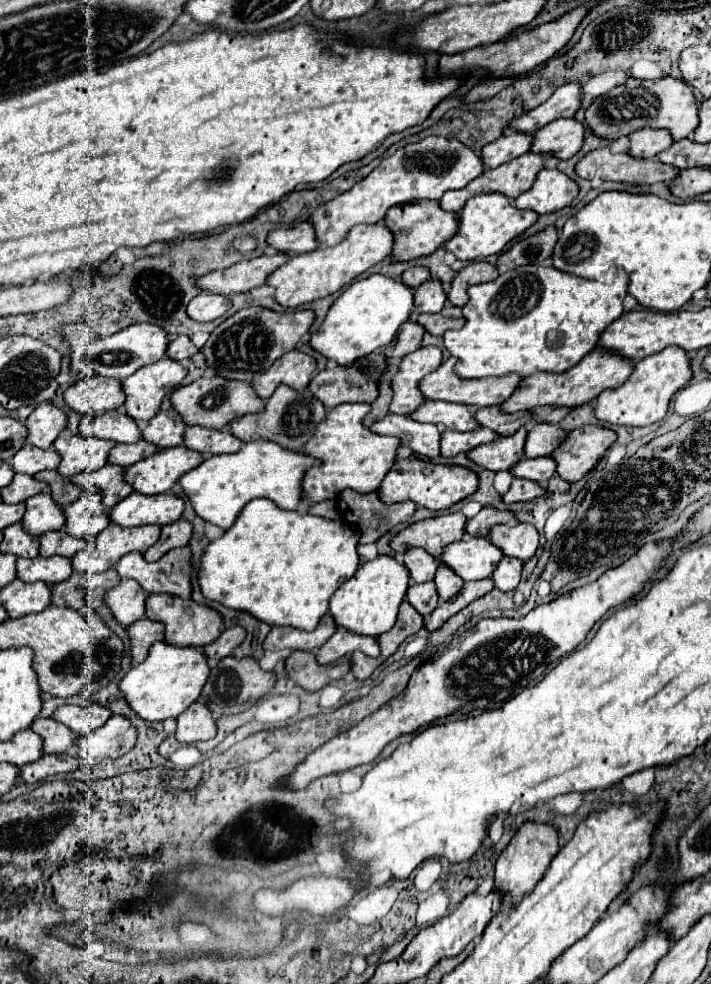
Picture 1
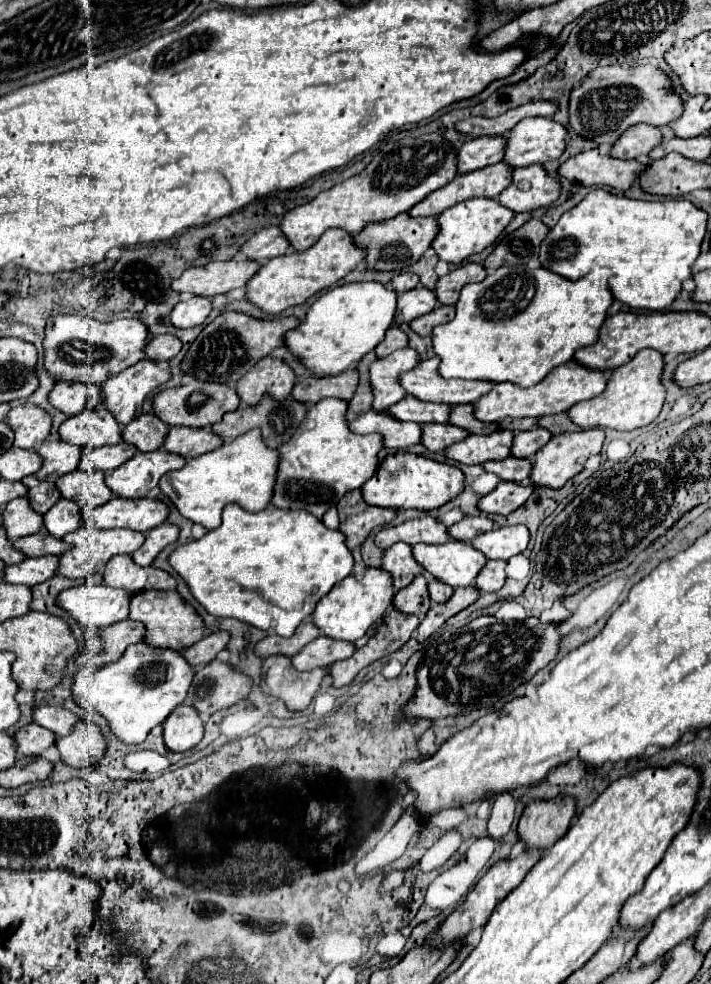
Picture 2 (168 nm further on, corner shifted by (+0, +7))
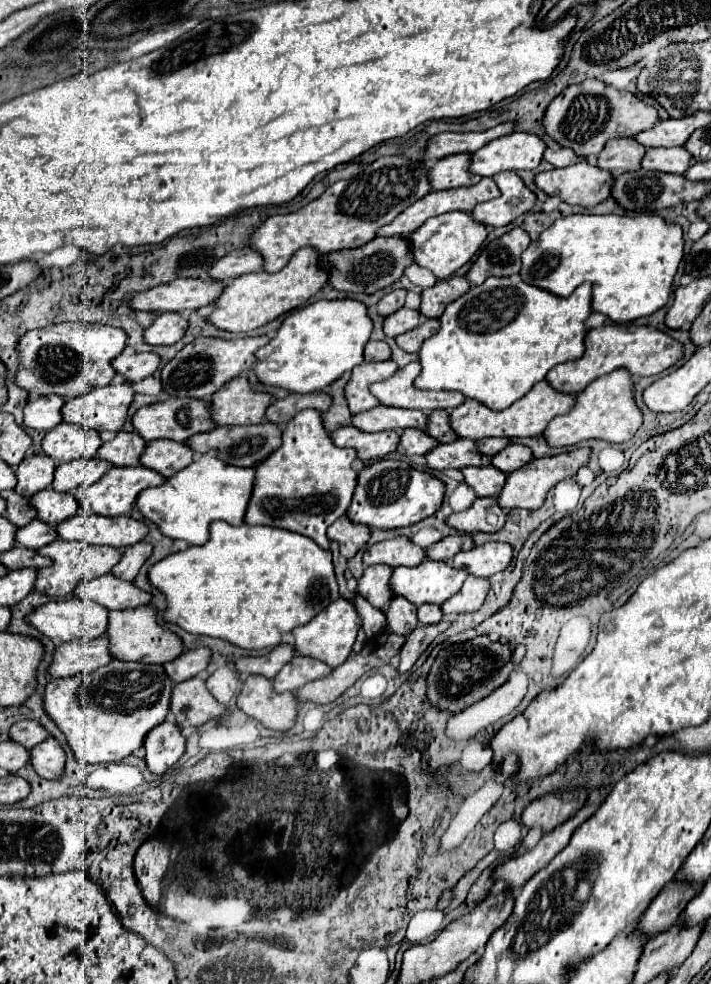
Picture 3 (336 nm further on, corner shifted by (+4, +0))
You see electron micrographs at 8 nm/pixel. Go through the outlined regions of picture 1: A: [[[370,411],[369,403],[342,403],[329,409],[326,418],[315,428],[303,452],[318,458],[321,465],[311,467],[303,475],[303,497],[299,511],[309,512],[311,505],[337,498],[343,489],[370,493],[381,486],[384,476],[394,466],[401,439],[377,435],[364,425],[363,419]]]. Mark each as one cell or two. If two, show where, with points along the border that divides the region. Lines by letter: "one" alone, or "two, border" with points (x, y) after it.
A: one

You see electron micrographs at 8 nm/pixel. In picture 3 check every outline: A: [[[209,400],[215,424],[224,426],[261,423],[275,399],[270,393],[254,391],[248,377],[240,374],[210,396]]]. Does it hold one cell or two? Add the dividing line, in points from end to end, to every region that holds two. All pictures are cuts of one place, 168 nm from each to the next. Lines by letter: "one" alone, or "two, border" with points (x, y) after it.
A: one

